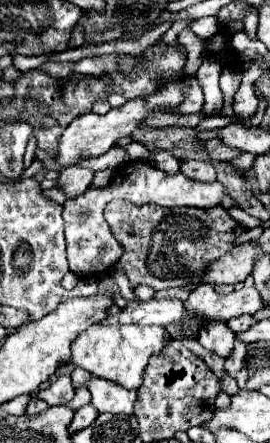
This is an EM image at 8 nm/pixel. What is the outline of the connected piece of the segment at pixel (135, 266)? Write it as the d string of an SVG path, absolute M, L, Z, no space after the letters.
M110 201L104 209L104 219L112 235L122 243L124 253L118 261L130 287L148 285L152 289L170 289L196 281L200 273L222 253L232 249L234 239L242 233L224 207L174 207L132 205L128 201Z

